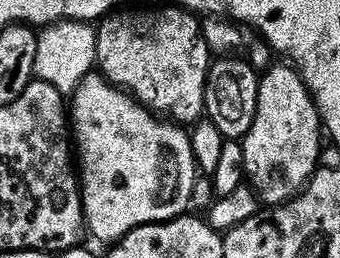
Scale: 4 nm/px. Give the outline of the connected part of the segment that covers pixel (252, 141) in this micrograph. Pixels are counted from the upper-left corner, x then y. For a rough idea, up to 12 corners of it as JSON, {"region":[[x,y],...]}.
{"region":[[293,65],[261,71],[245,181],[267,207],[318,166],[324,138]]}

